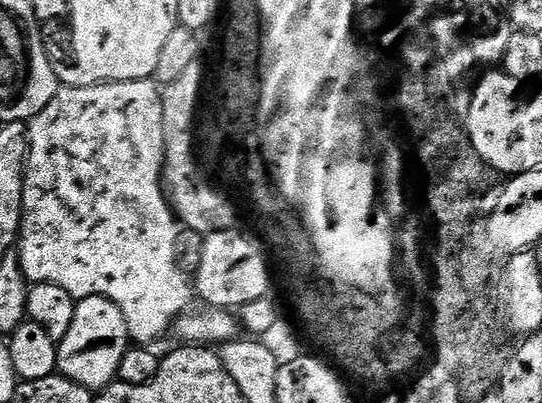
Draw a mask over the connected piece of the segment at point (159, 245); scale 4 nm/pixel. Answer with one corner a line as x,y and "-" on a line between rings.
157,80
113,81
107,85
92,87
59,88
52,103
40,111
28,123
28,152
26,154
26,173
22,177
22,227
16,242
18,261
22,264
22,276
27,282
35,285
52,283
52,287
60,287
74,297
75,302
89,297
103,297
116,307
120,307
120,315
124,315
124,323
128,327
131,342
138,347
150,347
167,332
173,330
175,321
191,308
192,281
187,274
180,271
176,263
176,235
180,225
170,208
170,202
162,184
162,164
166,158
164,147
164,123
162,122
162,89

